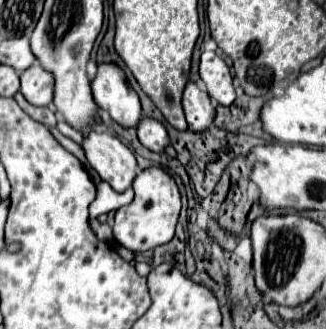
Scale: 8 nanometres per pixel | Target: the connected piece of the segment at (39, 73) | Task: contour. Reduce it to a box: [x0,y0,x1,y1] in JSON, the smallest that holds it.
[20,64,54,106]

